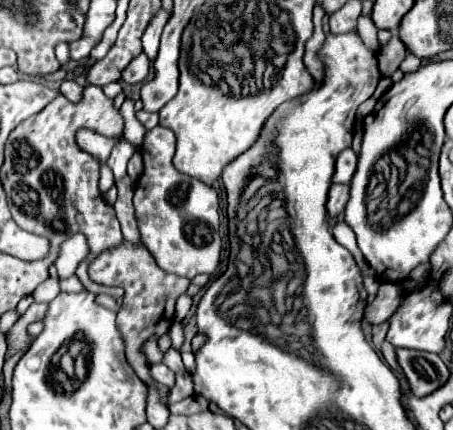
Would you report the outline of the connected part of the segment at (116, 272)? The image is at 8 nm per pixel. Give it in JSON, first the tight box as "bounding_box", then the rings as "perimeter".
{"bounding_box":[88,243,190,403],"perimeter":[[[124,243],[116,249],[104,251],[100,257],[96,257],[96,261],[92,261],[90,269],[88,269],[90,277],[96,283],[102,285],[118,285],[124,289],[124,303],[120,307],[120,311],[116,313],[116,325],[120,329],[120,335],[124,337],[124,345],[126,345],[126,359],[132,365],[132,369],[136,371],[136,375],[146,383],[146,385],[156,385],[162,393],[162,401],[166,403],[166,395],[168,395],[168,387],[158,385],[150,373],[148,373],[148,361],[142,353],[142,345],[150,335],[160,337],[162,333],[166,333],[172,325],[174,319],[174,303],[176,299],[186,293],[190,281],[178,275],[170,275],[166,271],[162,271],[156,261],[152,261],[152,255],[148,253],[148,249],[144,247],[136,247],[132,243]]]}

